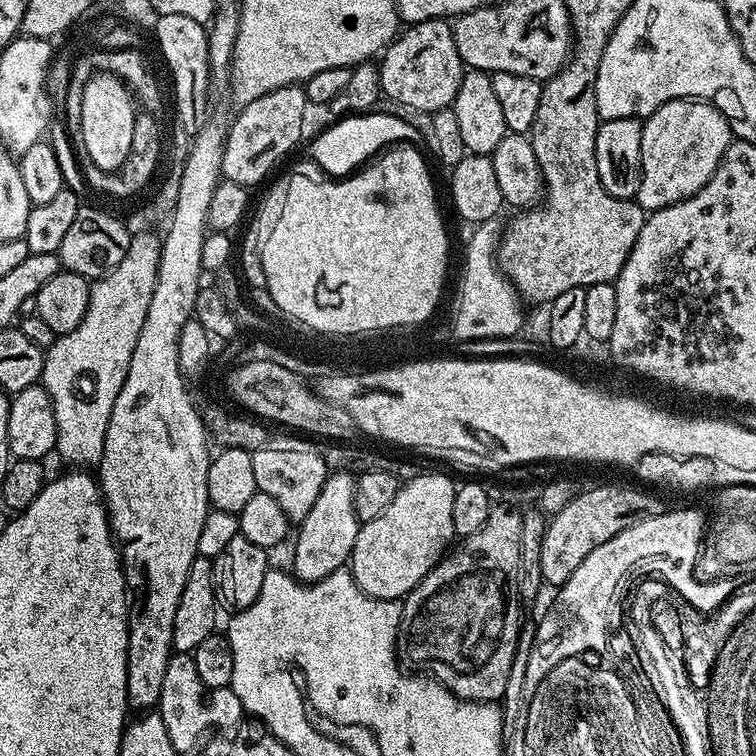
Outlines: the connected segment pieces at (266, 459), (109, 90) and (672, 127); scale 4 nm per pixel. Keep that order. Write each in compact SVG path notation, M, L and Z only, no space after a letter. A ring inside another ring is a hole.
M265 446L251 451L256 491L270 494L270 498L274 498L278 506L282 506L282 510L292 522L302 521L306 514L310 514L330 474L323 455L319 451L315 452L313 448L308 446L304 450L278 450Z
M101 71L90 78L82 95L81 132L83 141L86 142L87 154L103 172L118 172L126 162L127 155L131 152L137 113L133 93L118 76Z
M671 100L658 106L643 125L642 174L634 199L648 214L698 194L718 170L722 154L734 139L724 115L706 100Z

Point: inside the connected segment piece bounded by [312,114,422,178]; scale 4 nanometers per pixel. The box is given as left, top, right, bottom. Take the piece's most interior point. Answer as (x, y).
(339, 151)

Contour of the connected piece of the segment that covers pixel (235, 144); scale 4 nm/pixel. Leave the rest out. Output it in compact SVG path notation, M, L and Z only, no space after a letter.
M299 84L262 94L262 98L254 98L254 102L243 105L237 111L240 113L228 124L228 137L220 163L221 177L238 182L249 190L255 189L255 184L263 185L269 179L268 171L299 142L304 132L304 111L309 108L306 94Z

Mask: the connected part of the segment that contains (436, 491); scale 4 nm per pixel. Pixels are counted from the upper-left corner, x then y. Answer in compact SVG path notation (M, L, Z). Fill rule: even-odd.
M423 471L414 479L401 483L394 502L390 502L390 506L386 506L386 510L378 514L378 518L361 523L350 561L360 589L374 598L400 600L416 588L418 582L422 582L422 578L437 562L444 559L454 540L454 494L457 487L457 481L452 481L440 472Z

